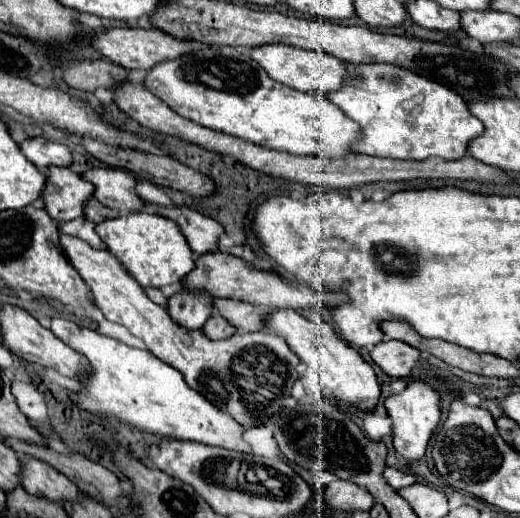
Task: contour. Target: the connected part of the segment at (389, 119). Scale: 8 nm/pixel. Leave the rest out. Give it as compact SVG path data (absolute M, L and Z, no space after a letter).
M346 62L346 66L350 68L350 76L354 76L354 80L350 80L350 84L346 84L346 88L340 88L338 92L316 92L316 94L326 96L326 100L334 102L350 120L360 124L360 140L358 140L358 144L354 144L354 152L358 152L358 154L370 154L370 156L380 156L380 158L404 158L404 160L424 160L428 156L458 160L458 158L466 156L468 142L484 132L482 122L476 120L474 116L470 116L466 102L454 90L450 90L450 88L446 88L446 86L442 86L438 82L432 82L432 80L428 80L424 76L418 76L418 74L414 74L414 72L410 72L410 70L402 68L402 66L396 66L396 64L350 64L350 62Z

